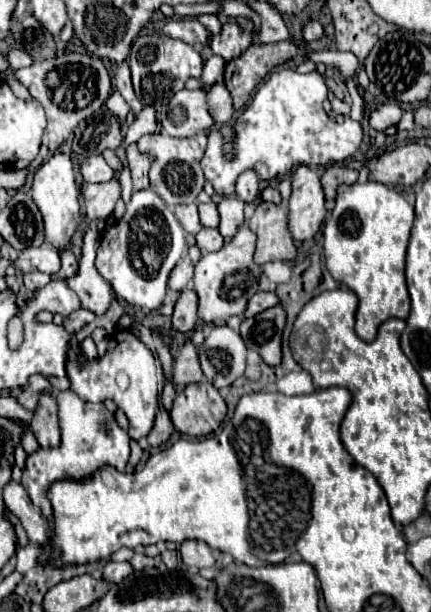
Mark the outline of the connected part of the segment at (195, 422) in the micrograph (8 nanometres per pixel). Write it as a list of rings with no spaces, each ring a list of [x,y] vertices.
[[[191,383],[173,401],[171,421],[177,431],[205,437],[219,429],[227,405],[211,383]]]

